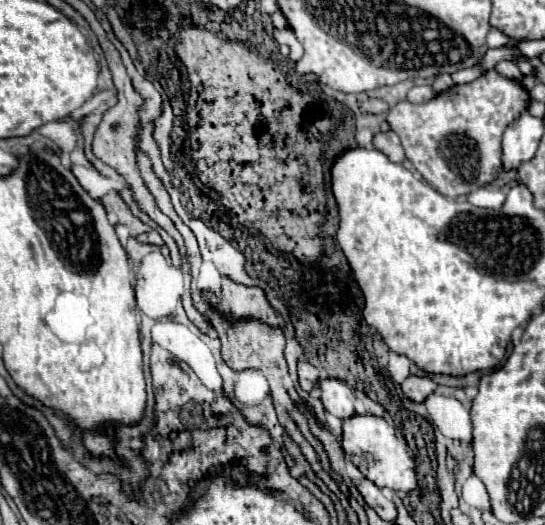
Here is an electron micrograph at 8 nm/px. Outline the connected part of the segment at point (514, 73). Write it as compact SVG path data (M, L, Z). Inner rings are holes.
M500 60L500 62L496 64L496 70L498 70L502 76L506 76L506 78L514 78L514 80L522 80L522 78L524 78L522 72L520 72L512 62L508 62L508 60Z

